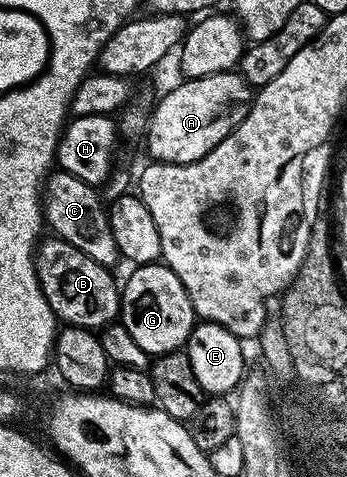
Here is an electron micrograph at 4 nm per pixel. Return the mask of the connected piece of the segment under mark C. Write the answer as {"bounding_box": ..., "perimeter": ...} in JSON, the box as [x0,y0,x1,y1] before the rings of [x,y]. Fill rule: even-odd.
{"bounding_box":[43,170,119,266],"perimeter":[[[60,170],[50,171],[43,184],[43,216],[56,235],[87,254],[87,258],[106,266],[113,266],[119,260],[106,205],[94,185],[84,184],[79,178]]]}

